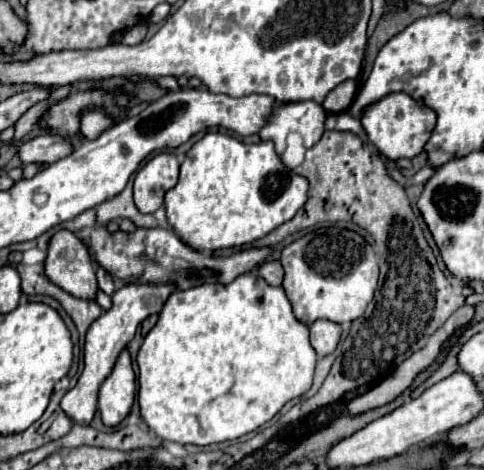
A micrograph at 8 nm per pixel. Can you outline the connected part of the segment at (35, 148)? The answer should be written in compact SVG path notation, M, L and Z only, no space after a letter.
M41 134L21 142L17 148L17 156L23 164L53 164L71 152L71 142L59 134Z

